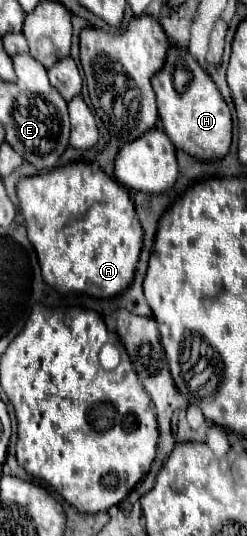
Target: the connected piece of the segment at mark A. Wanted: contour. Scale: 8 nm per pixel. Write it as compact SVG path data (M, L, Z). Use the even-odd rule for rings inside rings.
M72 162L46 174L22 176L16 182L16 196L28 230L28 240L38 254L42 278L60 294L78 290L96 298L110 298L132 284L142 250L142 226L136 218L128 190L110 178L98 164Z

